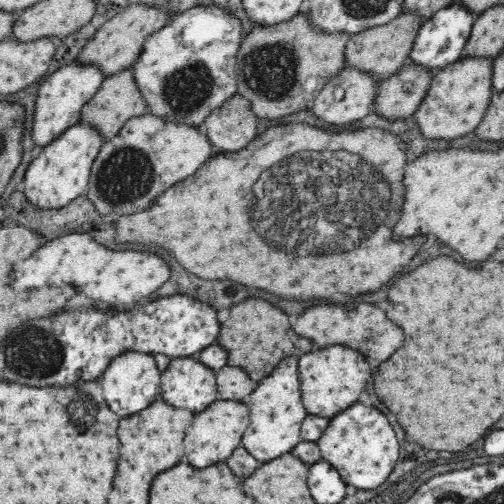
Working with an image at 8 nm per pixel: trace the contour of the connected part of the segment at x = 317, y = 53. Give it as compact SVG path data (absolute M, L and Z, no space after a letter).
M305 6L290 20L278 24L258 25L243 37L242 45L236 59L237 93L249 100L252 110L258 118L268 118L270 122L278 116L288 116L304 106L308 106L308 98L296 98L296 82L300 88L304 82L314 76L322 82L330 82L347 66L346 44L350 41L348 32L324 32L315 28L309 17L309 9Z

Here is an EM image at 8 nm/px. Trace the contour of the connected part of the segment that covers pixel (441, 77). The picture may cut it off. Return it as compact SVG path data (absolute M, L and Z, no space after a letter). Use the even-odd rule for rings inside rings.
M460 57L456 63L435 71L430 88L413 114L426 138L458 138L476 130L493 95L493 58Z

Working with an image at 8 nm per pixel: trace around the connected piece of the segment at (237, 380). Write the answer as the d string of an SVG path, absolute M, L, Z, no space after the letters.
M226 364L214 371L217 394L222 400L242 400L257 387L257 382L250 378L243 367Z

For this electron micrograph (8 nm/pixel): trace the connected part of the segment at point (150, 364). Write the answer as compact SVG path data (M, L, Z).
M128 350L115 356L100 378L103 395L110 410L116 412L120 418L124 418L150 406L160 395L161 371L152 354Z

